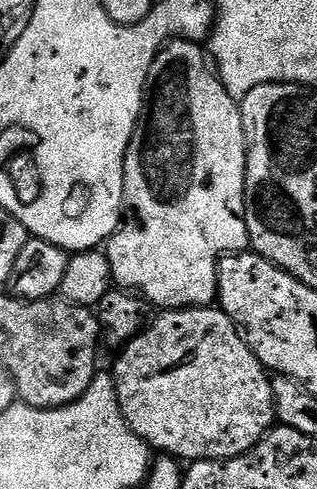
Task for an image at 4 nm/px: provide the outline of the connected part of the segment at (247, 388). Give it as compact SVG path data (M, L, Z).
M211 305L209 307L179 307L177 309L166 309L161 312L158 320L151 322L142 328L142 331L131 339L125 347L117 352L118 360L114 363L112 374L114 377L114 388L120 401L122 415L128 421L128 425L146 443L147 447L166 457L173 457L179 461L197 461L199 459L235 459L243 455L260 442L266 434L275 426L276 416L274 413L274 384L262 362L254 356L242 332L228 317L228 313L221 306Z

